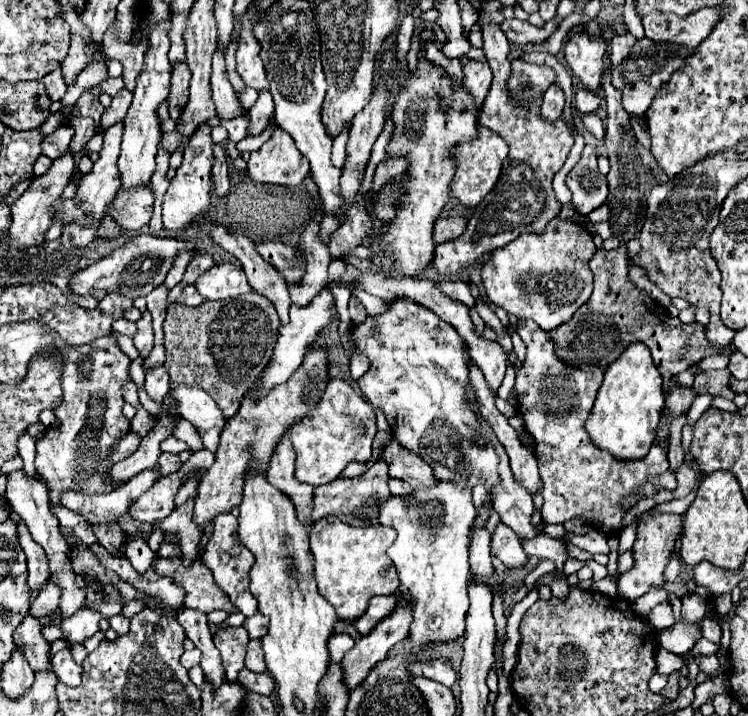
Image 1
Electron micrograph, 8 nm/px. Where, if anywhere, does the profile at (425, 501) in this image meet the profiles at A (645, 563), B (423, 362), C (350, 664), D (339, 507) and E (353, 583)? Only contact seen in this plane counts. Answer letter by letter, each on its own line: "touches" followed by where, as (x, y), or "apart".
A: apart
B: touches (455, 483)
C: touches (409, 610)
D: touches (380, 510)
E: touches (391, 558)

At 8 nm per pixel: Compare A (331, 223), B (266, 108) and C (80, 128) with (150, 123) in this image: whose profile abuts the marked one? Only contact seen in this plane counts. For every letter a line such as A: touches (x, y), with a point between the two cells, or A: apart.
A: apart
B: apart
C: apart

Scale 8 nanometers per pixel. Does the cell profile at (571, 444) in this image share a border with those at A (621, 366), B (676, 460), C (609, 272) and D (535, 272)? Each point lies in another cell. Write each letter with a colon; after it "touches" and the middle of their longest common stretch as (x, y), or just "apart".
A: touches (604, 448)
B: touches (667, 459)
C: touches (586, 370)
D: touches (535, 324)

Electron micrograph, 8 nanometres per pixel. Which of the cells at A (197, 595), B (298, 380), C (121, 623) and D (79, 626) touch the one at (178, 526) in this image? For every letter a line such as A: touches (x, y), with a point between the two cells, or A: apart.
A: touches (187, 565)
B: touches (192, 516)
C: apart
D: apart

